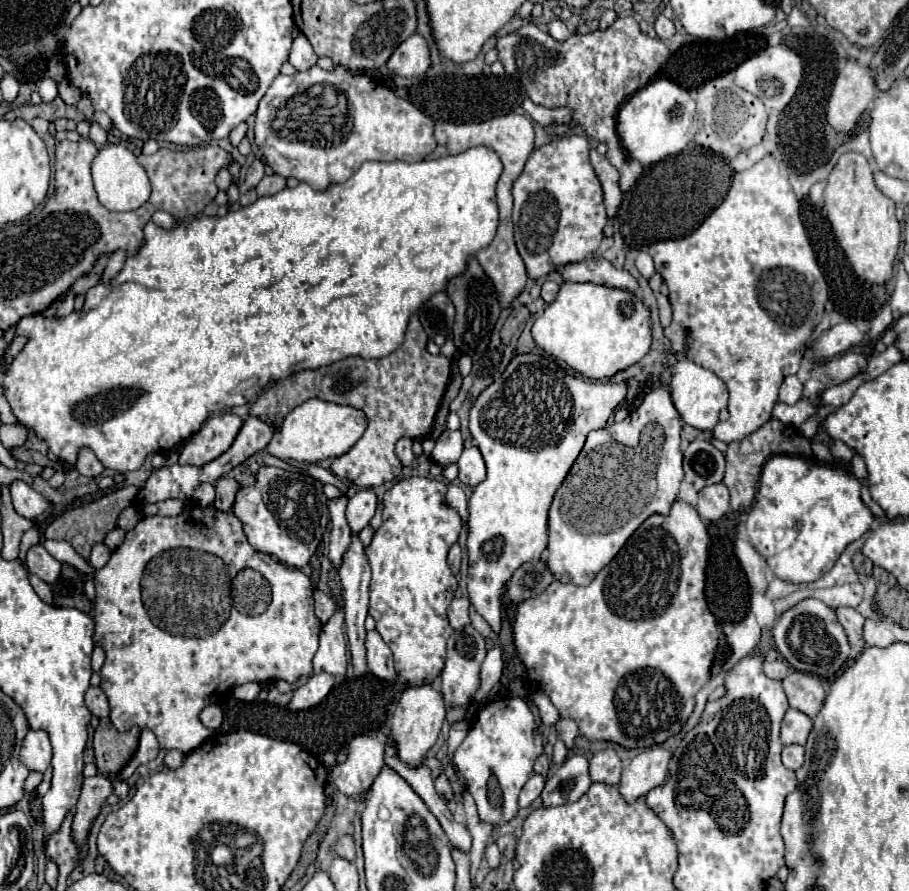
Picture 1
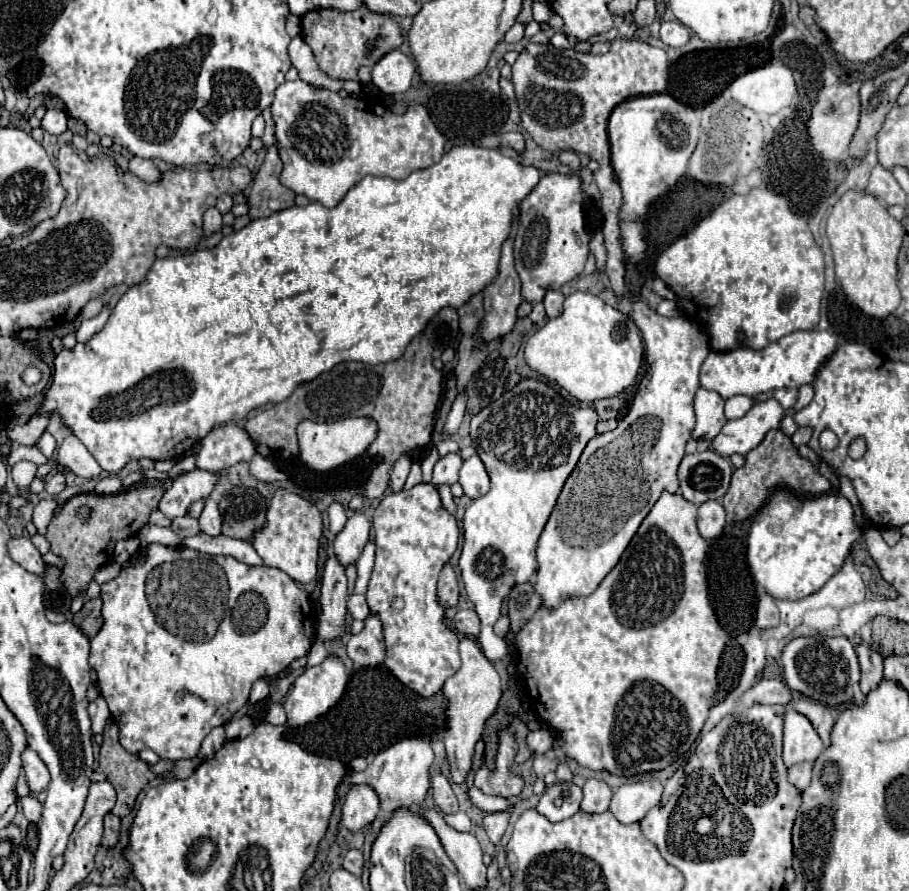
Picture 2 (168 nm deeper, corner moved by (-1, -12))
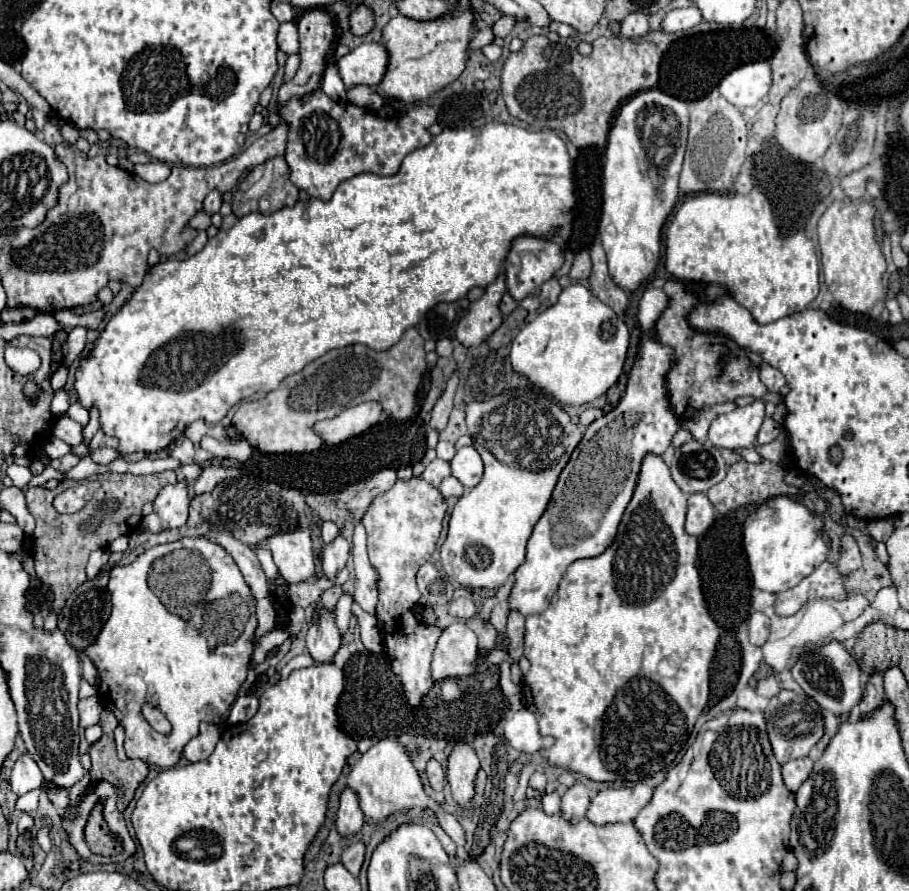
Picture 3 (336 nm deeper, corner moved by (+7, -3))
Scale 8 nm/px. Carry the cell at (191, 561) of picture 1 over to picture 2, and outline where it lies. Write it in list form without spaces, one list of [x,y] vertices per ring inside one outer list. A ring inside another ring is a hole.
[[[159,543],[147,545],[143,549],[143,555],[145,555],[145,559],[139,565],[133,565],[129,561],[123,563],[121,565],[121,573],[115,579],[111,579],[111,581],[107,581],[107,583],[101,585],[101,599],[103,599],[101,615],[103,615],[103,627],[91,639],[89,663],[97,671],[97,681],[99,681],[99,687],[101,687],[101,697],[109,705],[111,717],[113,717],[113,721],[119,727],[121,745],[127,751],[139,753],[141,749],[153,749],[161,759],[169,759],[169,761],[193,759],[193,757],[197,757],[205,735],[213,727],[225,725],[247,703],[251,685],[257,679],[275,679],[283,671],[287,671],[287,667],[295,659],[305,657],[309,653],[311,643],[313,643],[313,637],[309,633],[305,633],[305,637],[303,637],[303,631],[305,631],[303,621],[305,621],[305,617],[303,617],[303,607],[301,607],[303,593],[305,593],[305,599],[309,599],[309,593],[305,589],[301,589],[293,579],[289,579],[289,575],[285,575],[279,569],[265,567],[265,565],[251,567],[247,563],[241,563],[241,561],[233,559],[233,557],[223,557],[223,555],[209,557],[209,555],[203,555],[203,553],[195,551],[195,549],[187,549],[187,547],[171,549],[171,547],[165,547],[165,545],[159,545]],[[217,611],[219,613],[223,611],[219,619],[215,619]],[[215,625],[217,625],[217,631],[215,631]]]

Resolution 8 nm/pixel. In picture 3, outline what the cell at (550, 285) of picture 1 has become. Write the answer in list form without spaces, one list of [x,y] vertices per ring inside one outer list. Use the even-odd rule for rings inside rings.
[[[551,278],[547,280],[543,286],[541,286],[541,294],[539,294],[539,300],[543,306],[551,306],[557,302],[559,298],[559,292],[561,292],[561,286],[557,282],[557,278]]]

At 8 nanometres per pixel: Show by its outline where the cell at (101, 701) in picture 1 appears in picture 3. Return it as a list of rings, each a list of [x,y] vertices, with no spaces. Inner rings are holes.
[[[91,696],[91,698],[85,698],[85,700],[79,700],[79,716],[81,716],[81,728],[87,728],[87,726],[93,726],[99,722],[99,714],[101,714],[103,706],[99,702],[97,696]]]

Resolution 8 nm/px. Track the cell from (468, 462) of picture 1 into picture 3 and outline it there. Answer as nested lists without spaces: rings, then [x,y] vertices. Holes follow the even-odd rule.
[[[473,446],[459,448],[455,458],[451,460],[451,470],[453,470],[453,476],[465,488],[473,488],[479,484],[479,480],[483,476],[483,460]]]

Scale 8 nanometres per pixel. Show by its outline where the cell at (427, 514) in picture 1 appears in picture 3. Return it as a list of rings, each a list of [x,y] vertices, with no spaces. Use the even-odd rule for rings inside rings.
[[[423,478],[397,480],[391,490],[381,498],[375,498],[363,516],[367,530],[369,560],[379,570],[379,604],[377,618],[383,628],[385,648],[391,658],[391,670],[403,684],[407,704],[417,710],[421,708],[423,696],[431,690],[431,656],[441,630],[427,626],[417,618],[417,602],[421,598],[415,574],[431,558],[435,542],[441,534],[443,516],[447,512],[447,502],[435,486],[429,486]]]

